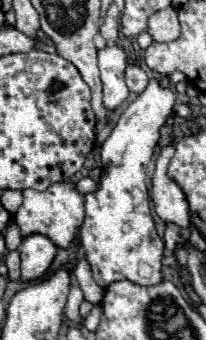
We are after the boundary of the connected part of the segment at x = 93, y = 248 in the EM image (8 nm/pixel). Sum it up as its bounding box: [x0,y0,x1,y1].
[80,79,174,289]

